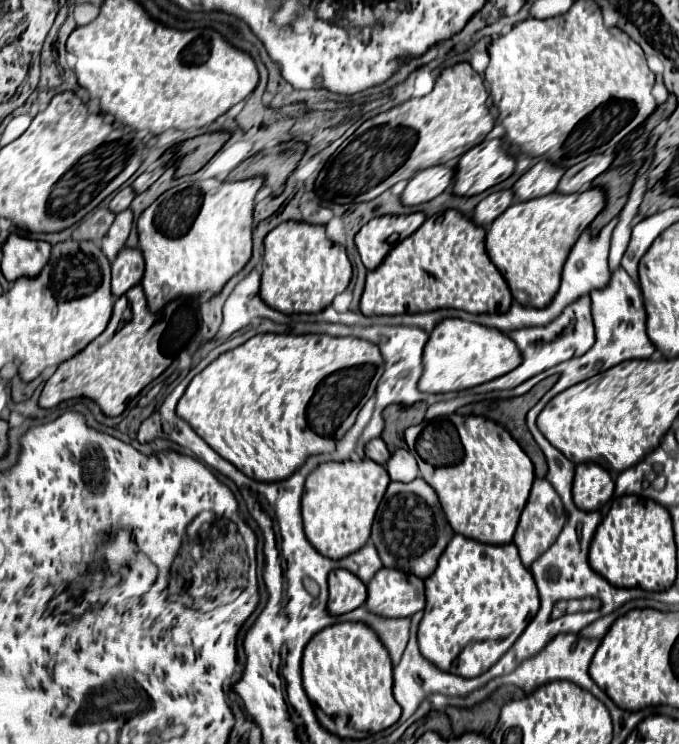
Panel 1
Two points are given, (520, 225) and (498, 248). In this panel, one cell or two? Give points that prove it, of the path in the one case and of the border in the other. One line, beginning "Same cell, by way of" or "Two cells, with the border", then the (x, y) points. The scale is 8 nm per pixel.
Same cell, by way of (511, 237)

